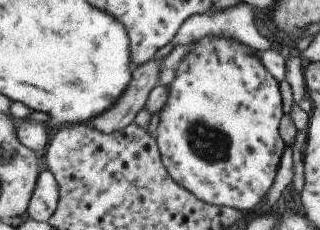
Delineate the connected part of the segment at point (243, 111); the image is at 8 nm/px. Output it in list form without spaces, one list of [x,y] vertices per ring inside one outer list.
[[[208,35],[208,37],[198,39],[194,42],[194,47],[188,49],[188,55],[184,57],[184,61],[178,65],[176,77],[174,77],[172,83],[168,84],[168,101],[164,103],[164,107],[159,111],[159,116],[155,140],[157,141],[162,163],[172,179],[176,180],[176,183],[179,183],[204,203],[232,207],[238,209],[238,211],[255,211],[256,207],[266,198],[266,193],[270,191],[270,187],[274,183],[274,177],[276,177],[276,171],[278,171],[280,158],[284,153],[286,144],[282,141],[279,130],[283,116],[279,82],[260,63],[260,59],[254,55],[254,49],[240,43],[240,41],[232,41],[228,37]]]

